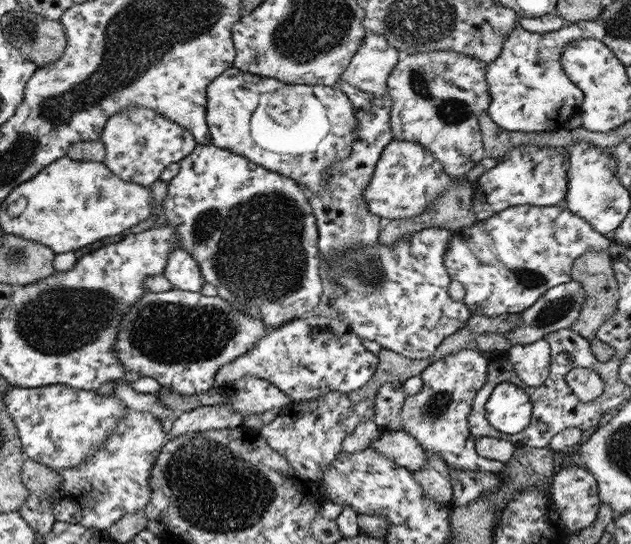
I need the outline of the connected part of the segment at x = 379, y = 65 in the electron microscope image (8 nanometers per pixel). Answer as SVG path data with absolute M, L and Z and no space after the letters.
M367 31L361 47L356 51L351 63L345 68L339 80L348 83L358 91L375 95L375 97L383 97L388 93L389 75L398 61L399 51L395 47L391 47L383 35Z

